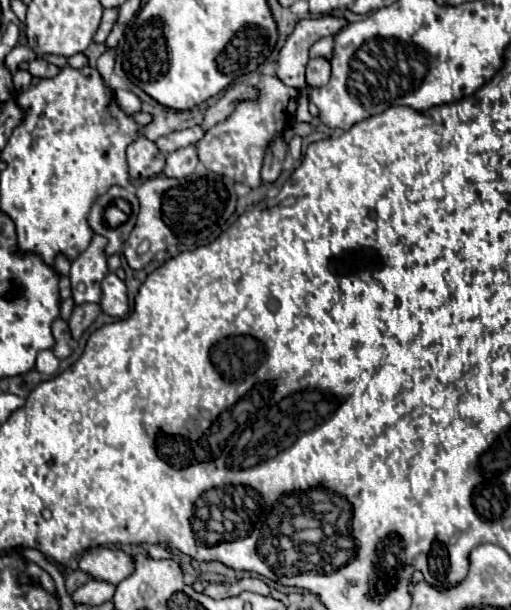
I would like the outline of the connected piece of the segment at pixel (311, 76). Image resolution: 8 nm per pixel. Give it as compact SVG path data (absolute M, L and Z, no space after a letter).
M312 58L308 62L308 68L306 68L306 82L308 86L324 86L328 80L330 80L330 60L326 58Z

